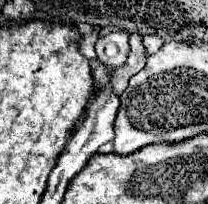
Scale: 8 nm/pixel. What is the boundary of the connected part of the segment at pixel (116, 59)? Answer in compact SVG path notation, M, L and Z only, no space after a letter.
M113 31L105 37L101 37L95 43L95 51L97 51L97 59L105 65L107 71L117 69L119 65L123 65L127 61L129 55L129 33L123 31Z

